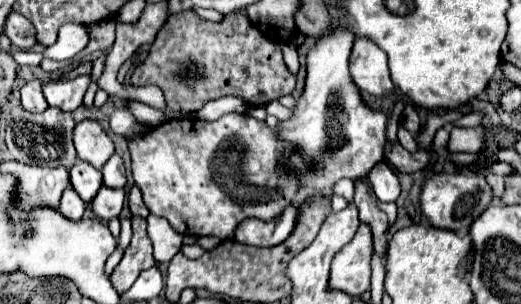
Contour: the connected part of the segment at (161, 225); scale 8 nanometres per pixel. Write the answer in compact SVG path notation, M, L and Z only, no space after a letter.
M155 214L147 216L147 234L153 244L153 254L157 262L169 262L179 248L183 246L183 238L165 218L157 218Z

